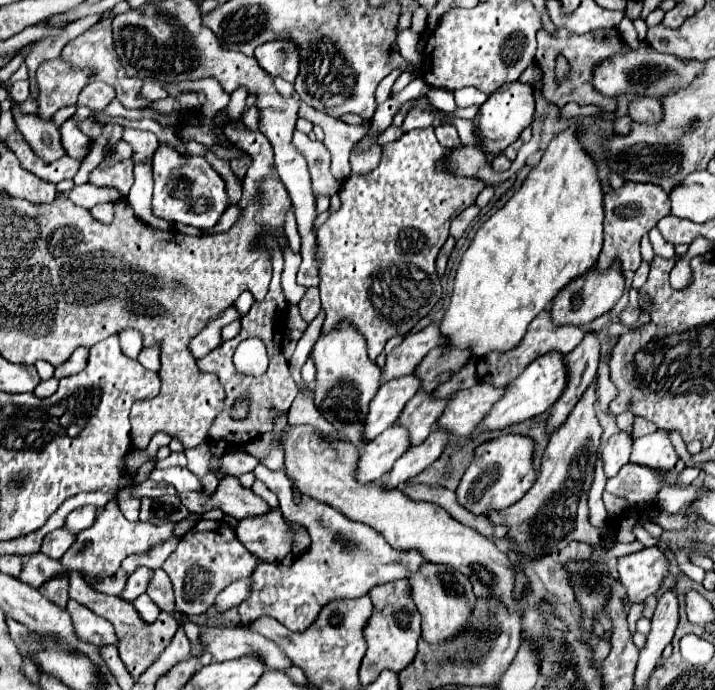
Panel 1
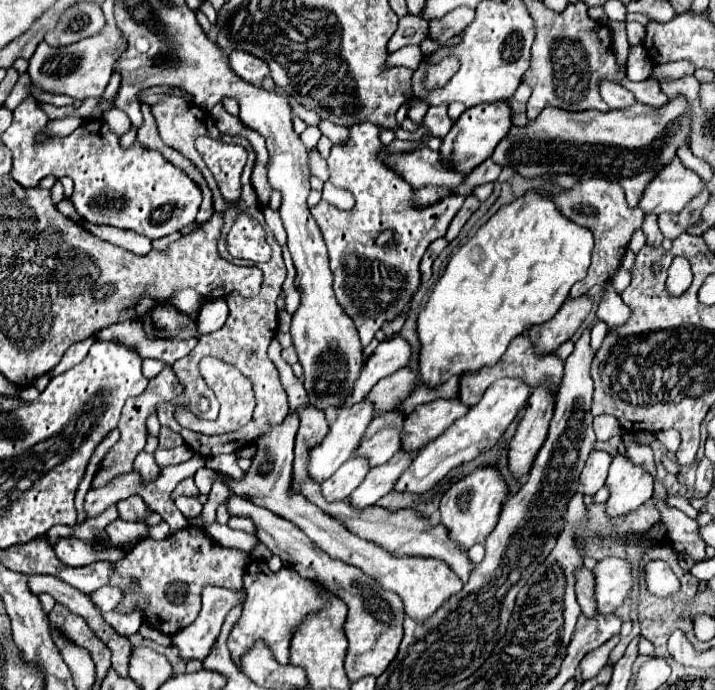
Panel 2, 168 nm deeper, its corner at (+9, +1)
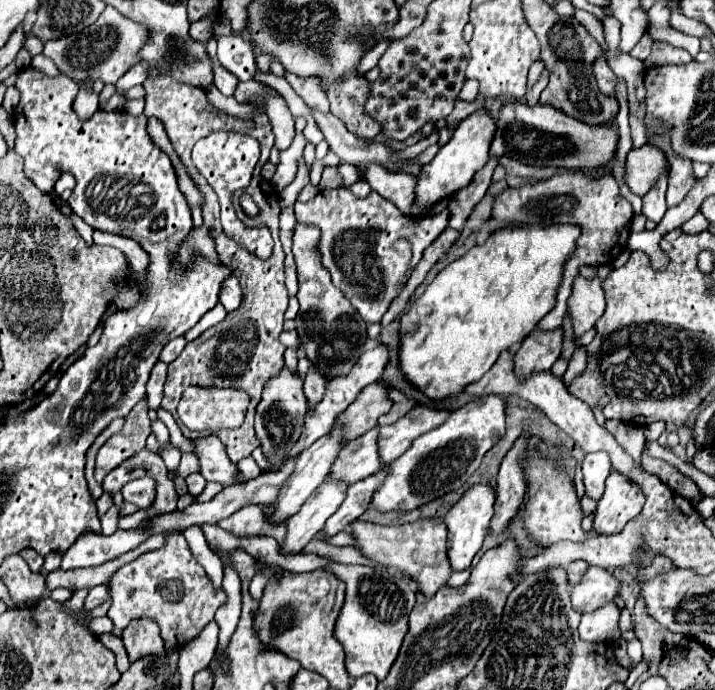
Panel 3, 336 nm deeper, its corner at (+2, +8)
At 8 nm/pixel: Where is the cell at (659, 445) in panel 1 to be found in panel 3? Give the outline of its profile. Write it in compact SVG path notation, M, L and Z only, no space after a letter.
M612 472L594 512L594 530L598 534L618 534L628 520L642 512L644 500L630 480L622 480L618 472Z

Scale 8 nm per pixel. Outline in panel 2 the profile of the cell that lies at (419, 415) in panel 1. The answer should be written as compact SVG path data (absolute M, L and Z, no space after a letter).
M401 409L387 411L371 421L363 443L359 445L359 455L365 455L373 465L389 461L401 449L401 431L407 415Z

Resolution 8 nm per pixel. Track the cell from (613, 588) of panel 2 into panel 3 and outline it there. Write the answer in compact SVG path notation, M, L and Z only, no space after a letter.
M590 566L582 580L570 590L570 602L572 608L580 614L592 612L602 608L602 604L612 602L612 598L618 594L620 582L604 568Z

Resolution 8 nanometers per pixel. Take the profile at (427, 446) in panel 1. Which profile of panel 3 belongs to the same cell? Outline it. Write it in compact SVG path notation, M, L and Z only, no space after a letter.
M382 470L376 476L368 476L366 480L352 484L346 490L346 498L344 498L342 506L326 520L326 524L322 528L324 538L332 538L334 534L342 532L350 522L358 520L358 516L364 514L364 510L370 504L370 496L374 494L374 488L378 488L378 480L382 480Z

